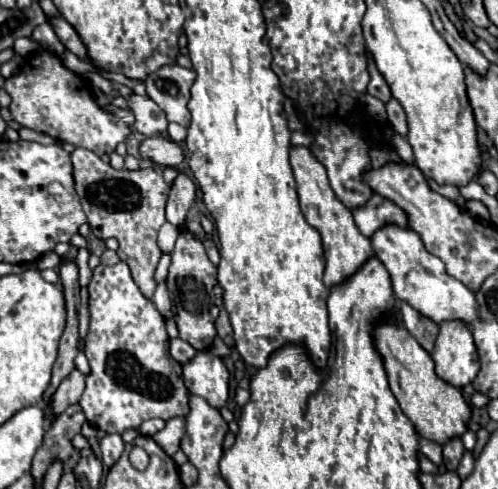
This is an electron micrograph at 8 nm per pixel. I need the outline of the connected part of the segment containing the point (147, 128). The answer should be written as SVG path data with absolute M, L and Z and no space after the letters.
M137 96L129 98L129 106L135 112L135 128L145 134L145 136L155 136L155 134L165 134L168 128L168 121L165 120L165 112L153 104L147 96Z

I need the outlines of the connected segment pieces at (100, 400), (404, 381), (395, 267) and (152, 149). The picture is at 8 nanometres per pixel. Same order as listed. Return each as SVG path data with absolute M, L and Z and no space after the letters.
M117 262L115 266L99 264L93 270L93 280L89 284L89 310L91 326L85 336L85 356L89 360L91 372L85 380L85 392L79 400L79 406L85 412L85 418L91 426L113 434L123 434L129 428L141 426L149 418L175 418L189 414L189 392L181 380L181 364L175 362L169 354L169 336L165 332L165 318L155 308L153 300L143 296L131 278L129 266Z
M381 322L375 328L375 346L383 356L385 370L389 376L389 386L405 412L405 416L415 424L421 438L445 446L451 438L461 438L471 422L471 404L465 400L463 392L451 384L437 378L433 370L431 356L419 346L419 342L403 328L389 322Z
M389 224L373 234L371 244L375 248L375 256L385 264L391 274L397 300L407 302L423 316L431 318L435 324L441 324L441 320L465 320L465 324L477 322L479 308L475 294L445 272L445 264L425 250L417 232Z
M149 138L141 144L141 152L161 166L177 166L185 158L181 144L171 138Z

